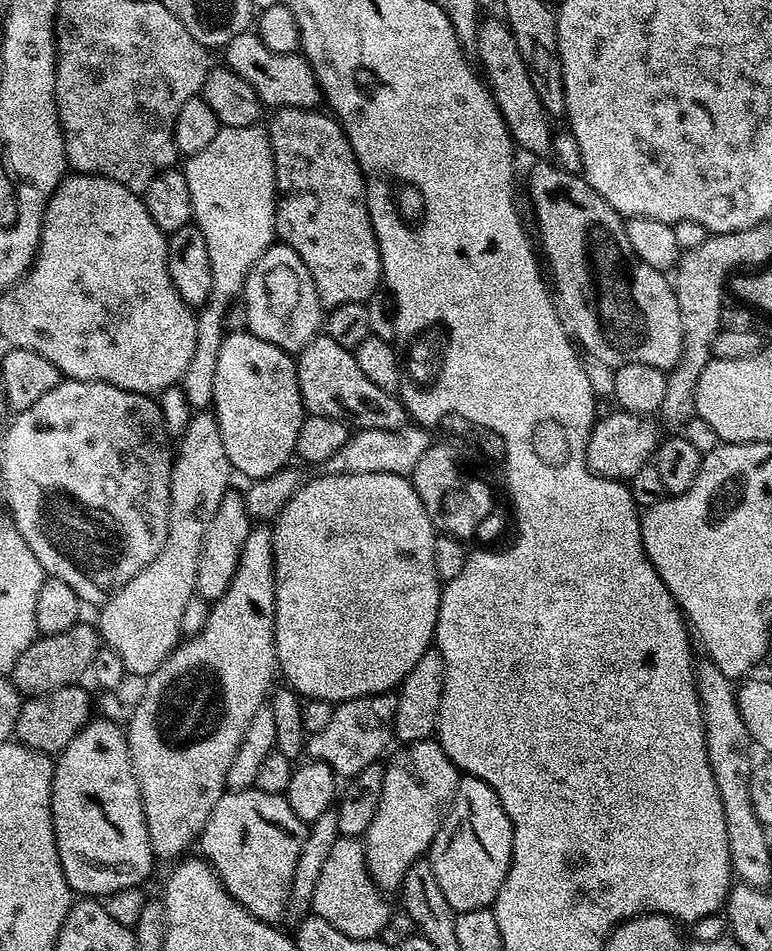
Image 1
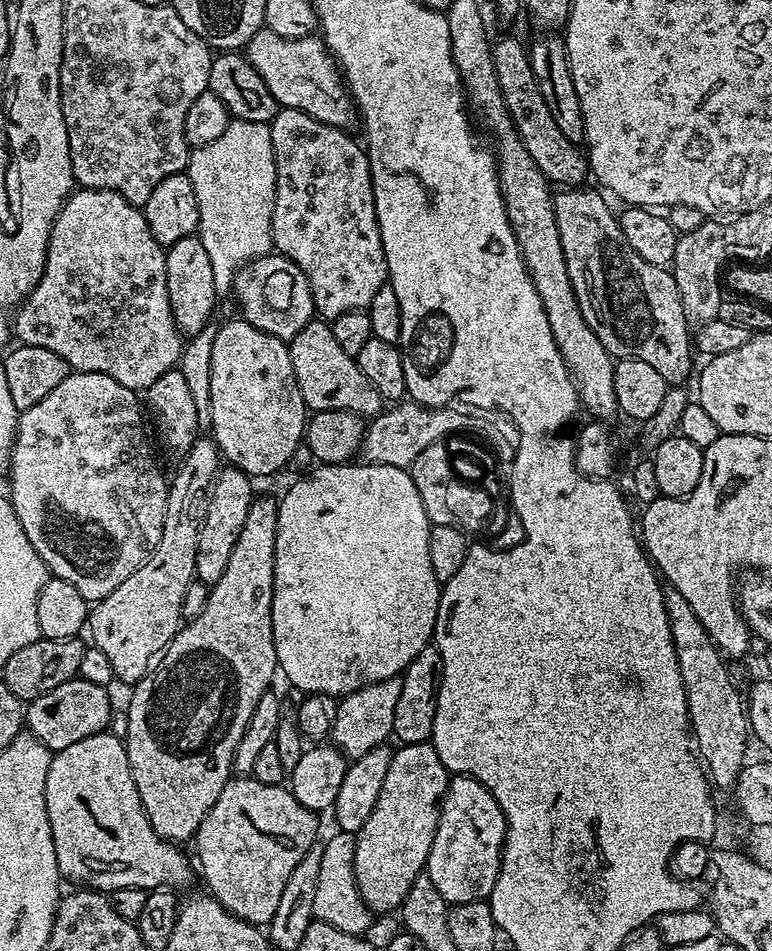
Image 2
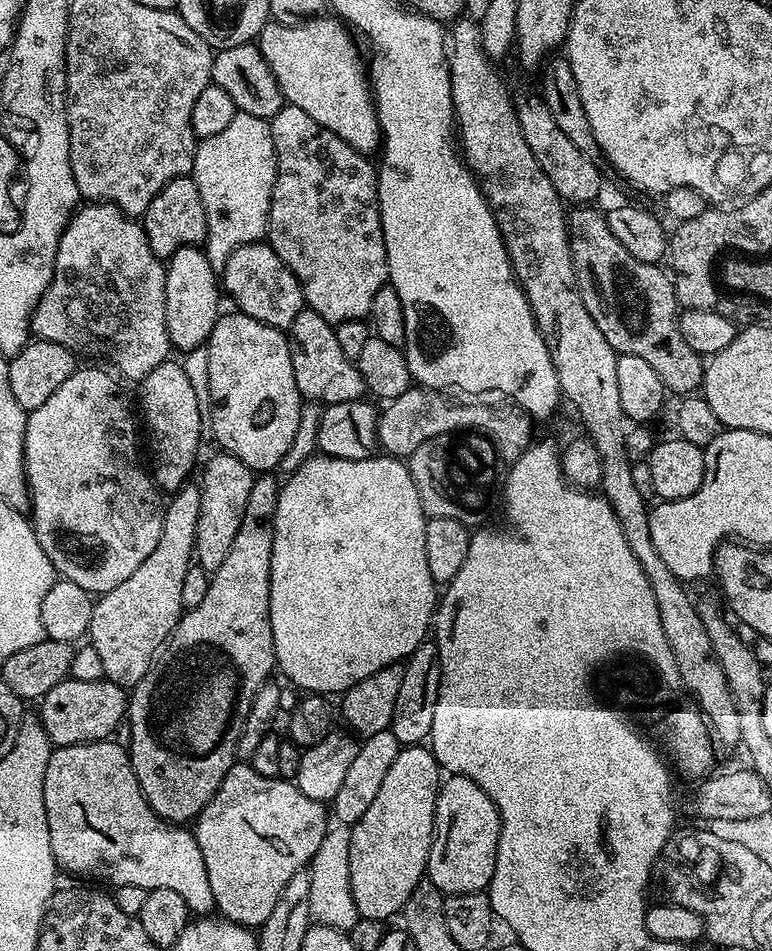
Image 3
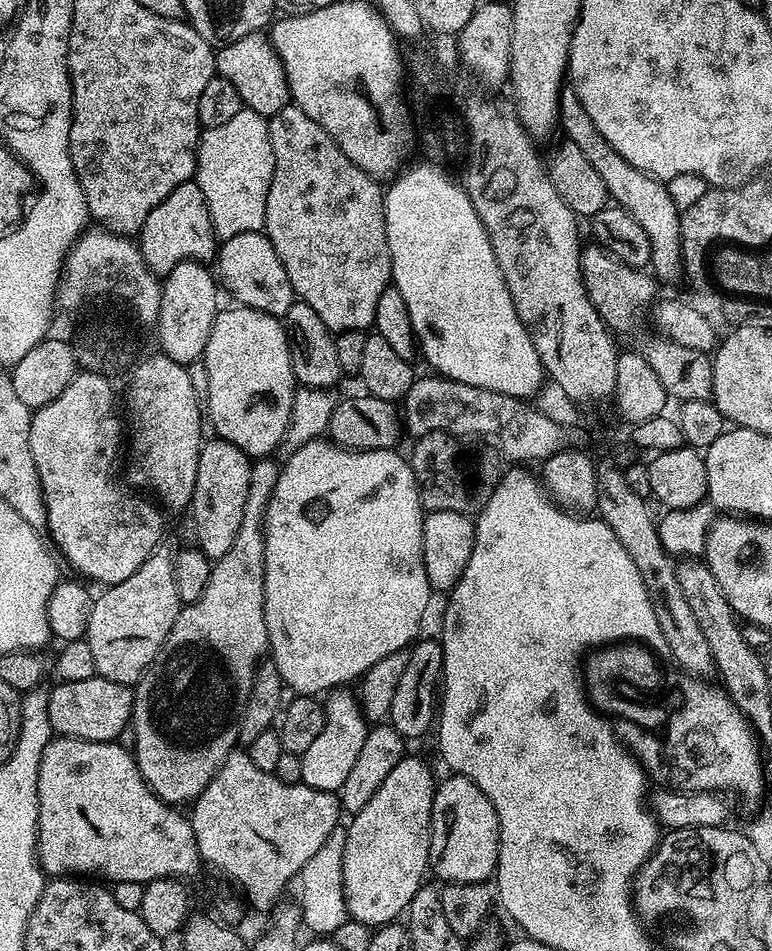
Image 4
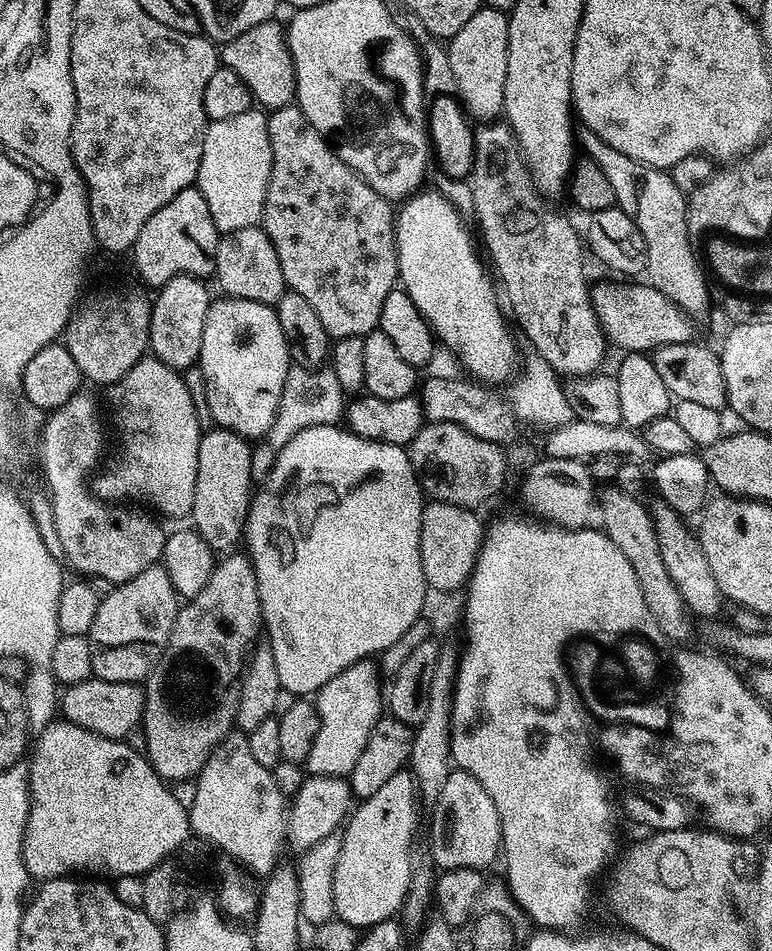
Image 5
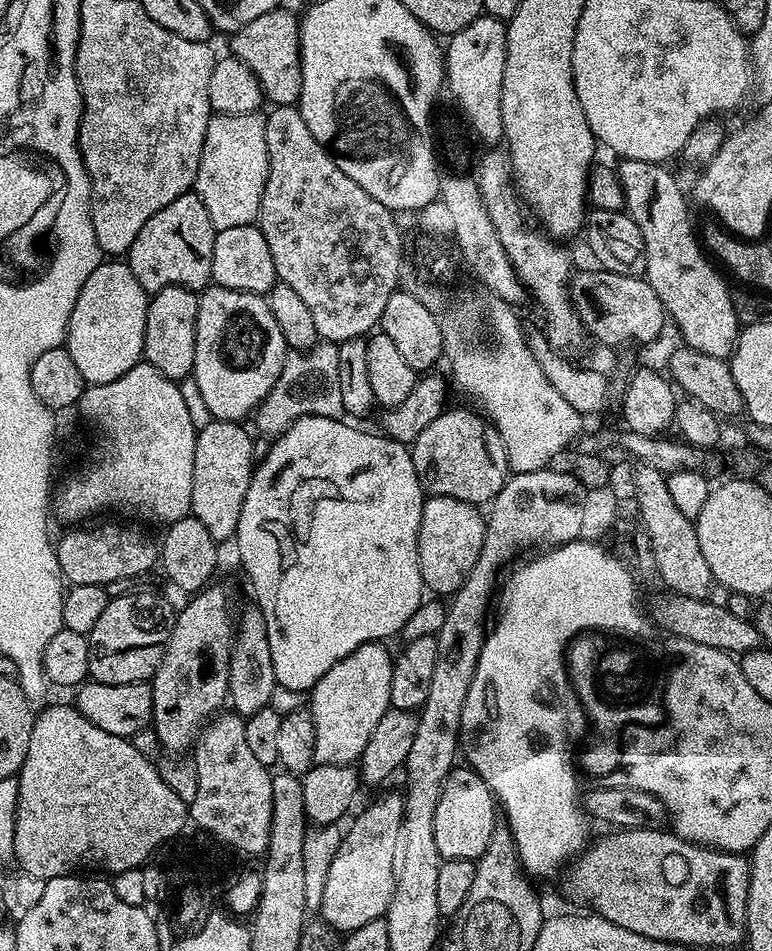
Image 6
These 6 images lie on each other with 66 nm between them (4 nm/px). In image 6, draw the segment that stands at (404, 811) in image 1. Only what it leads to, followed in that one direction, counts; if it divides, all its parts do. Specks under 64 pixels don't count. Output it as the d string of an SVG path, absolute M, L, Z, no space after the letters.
M399 791L380 796L340 837L338 854L330 862L330 874L326 874L325 892L322 893L322 906L318 910L321 921L335 928L341 934L358 930L366 922L381 919L390 906L394 894L394 846L398 843L398 830L404 817L404 797Z

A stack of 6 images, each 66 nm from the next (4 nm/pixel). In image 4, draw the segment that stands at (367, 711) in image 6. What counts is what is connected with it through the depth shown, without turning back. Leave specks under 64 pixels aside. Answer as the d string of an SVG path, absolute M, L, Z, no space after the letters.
M336 690L323 701L325 712L325 728L318 738L299 755L302 762L302 778L300 783L314 790L326 790L339 793L342 782L354 770L354 761L362 751L362 742L366 742L366 734L370 727L360 709L360 701L355 691Z

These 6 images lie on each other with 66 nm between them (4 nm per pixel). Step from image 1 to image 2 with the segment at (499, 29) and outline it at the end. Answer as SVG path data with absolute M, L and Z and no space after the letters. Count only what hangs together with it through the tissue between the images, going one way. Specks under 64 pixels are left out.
M504 36L500 41L497 39L492 45L492 57L494 74L498 74L498 86L506 102L506 110L518 138L522 138L522 146L526 146L526 154L534 158L534 166L538 166L538 170L542 170L542 174L553 185L583 185L587 181L584 179L589 179L590 176L588 157L566 138L566 134L562 134L562 130L558 130L554 118L550 118L550 110L538 91L538 82L534 82L534 70L530 70L525 41L520 41L516 36Z

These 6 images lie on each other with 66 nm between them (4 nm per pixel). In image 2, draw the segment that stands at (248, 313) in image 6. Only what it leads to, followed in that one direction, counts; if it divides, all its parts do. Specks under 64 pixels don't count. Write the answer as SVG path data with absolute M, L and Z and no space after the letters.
M228 320L216 328L214 350L210 357L210 429L221 457L231 467L248 473L249 477L272 476L287 465L288 459L306 436L306 409L304 399L294 378L287 343L274 334L258 330L249 320Z

